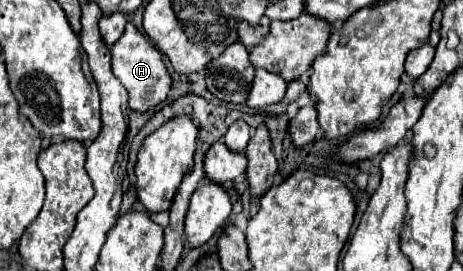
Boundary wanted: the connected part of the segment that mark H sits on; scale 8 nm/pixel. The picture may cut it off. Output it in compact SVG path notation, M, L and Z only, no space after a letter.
M127 22L123 36L111 46L111 66L113 66L113 74L121 80L121 84L129 92L127 106L135 112L147 112L155 108L167 98L171 90L173 78L163 64L161 52L133 26L133 22Z

